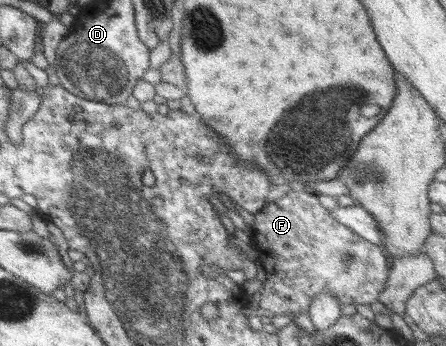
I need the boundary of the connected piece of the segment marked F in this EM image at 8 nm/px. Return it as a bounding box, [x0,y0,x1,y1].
[252,187,390,318]

